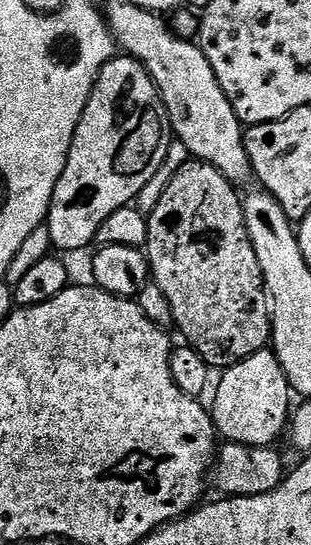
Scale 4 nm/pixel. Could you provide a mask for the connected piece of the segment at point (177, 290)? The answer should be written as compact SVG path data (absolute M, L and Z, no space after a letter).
M194 158L188 159L185 166L181 166L181 170L177 170L173 182L169 182L169 186L165 186L165 194L161 194L161 202L157 202L157 206L147 216L147 225L149 226L149 234L145 245L145 255L147 263L151 266L151 274L153 283L159 287L165 294L165 298L169 298L169 306L173 310L173 324L179 332L184 336L186 343L190 347L197 350L197 354L201 354L201 358L205 358L205 362L210 364L212 369L226 370L232 368L237 362L241 362L245 358L249 358L253 354L264 351L268 347L271 339L271 310L269 307L269 297L267 289L263 282L261 274L261 266L257 262L257 254L253 242L249 238L249 230L245 222L245 214L243 213L243 200L238 196L236 185L225 179L215 167L206 164L203 160Z

